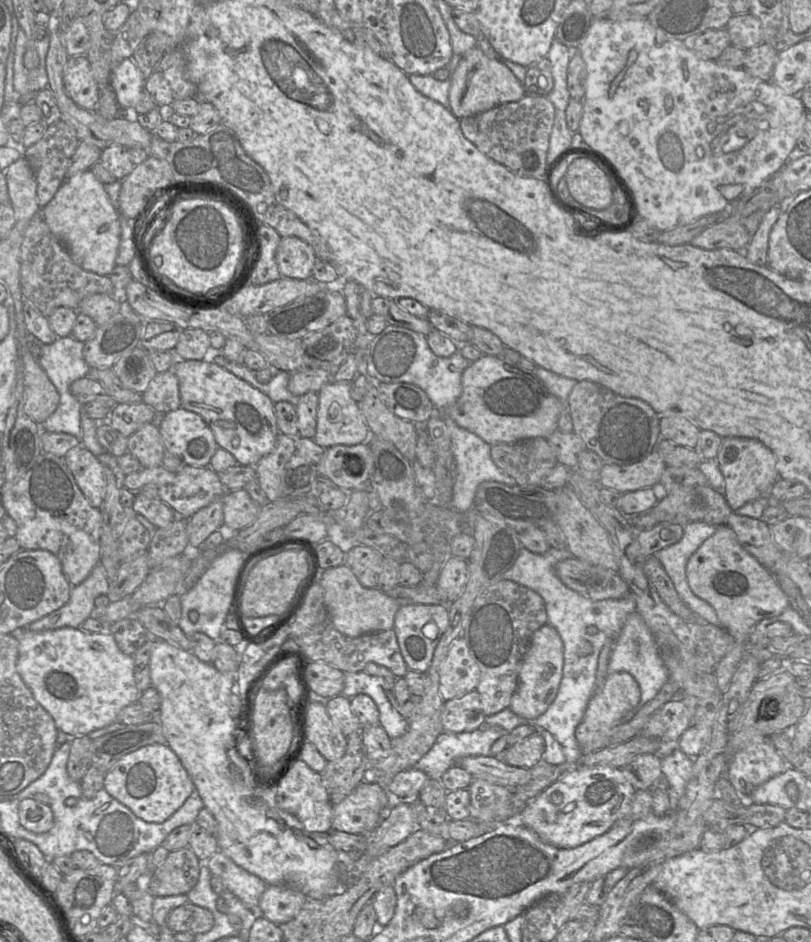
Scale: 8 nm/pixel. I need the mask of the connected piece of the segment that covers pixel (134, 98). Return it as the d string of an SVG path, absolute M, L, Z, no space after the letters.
M132 58L121 61L111 71L110 85L122 111L133 111L144 90L145 79Z

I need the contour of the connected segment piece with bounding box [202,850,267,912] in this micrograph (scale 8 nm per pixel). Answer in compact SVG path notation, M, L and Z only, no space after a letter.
M219 850L202 864L208 867L212 876L221 879L224 890L239 898L251 911L258 912L260 897L267 886L264 881L239 867Z

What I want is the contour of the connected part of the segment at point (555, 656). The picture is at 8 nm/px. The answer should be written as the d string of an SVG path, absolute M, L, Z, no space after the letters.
M546 623L536 630L530 640L518 676L518 685L509 709L528 721L542 715L554 701L562 679L564 647L559 633Z

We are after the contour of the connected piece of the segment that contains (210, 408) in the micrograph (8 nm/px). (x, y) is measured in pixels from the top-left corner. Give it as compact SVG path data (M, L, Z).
M180 360L172 367L179 384L181 407L199 414L212 430L218 447L228 451L242 466L254 466L275 446L279 429L270 398L223 367L205 360Z

